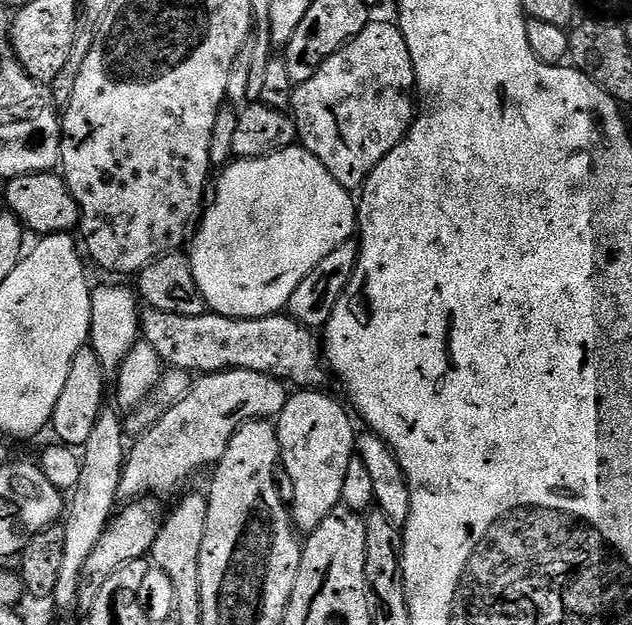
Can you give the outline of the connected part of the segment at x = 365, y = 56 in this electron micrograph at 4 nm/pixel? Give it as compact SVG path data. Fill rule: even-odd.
M380 20L377 24L376 21L369 22L355 38L326 58L326 62L318 66L314 78L295 85L290 115L296 122L296 135L302 147L314 154L314 158L338 178L343 188L360 190L374 166L378 166L378 162L382 162L382 158L407 136L418 111L416 95L416 75L406 38L395 23Z

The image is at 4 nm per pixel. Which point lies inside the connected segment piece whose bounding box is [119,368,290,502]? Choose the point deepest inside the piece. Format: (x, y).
(193, 432)

